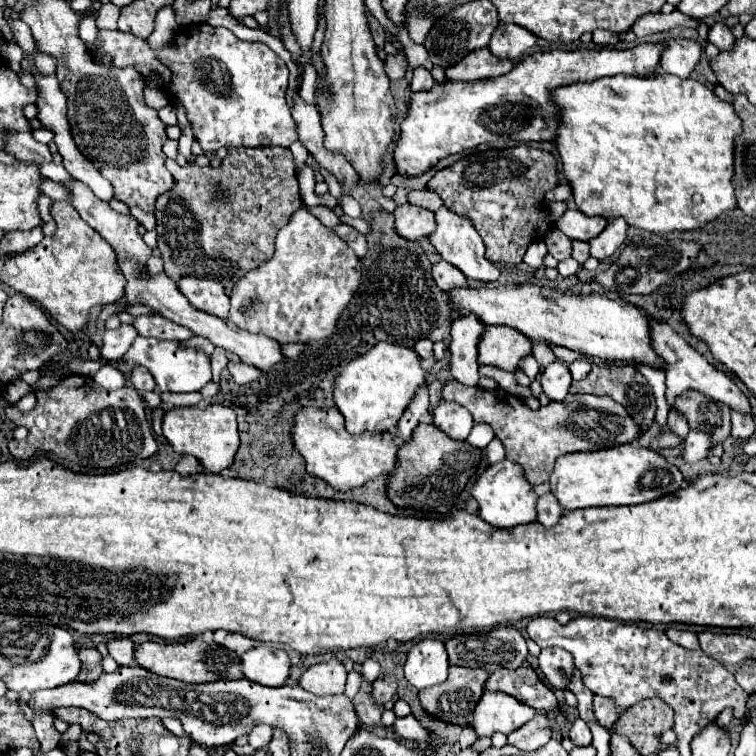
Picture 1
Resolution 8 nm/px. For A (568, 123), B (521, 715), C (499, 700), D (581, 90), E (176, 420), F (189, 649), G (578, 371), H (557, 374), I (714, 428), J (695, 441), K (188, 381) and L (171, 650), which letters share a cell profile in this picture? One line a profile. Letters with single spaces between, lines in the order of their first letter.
A D
B C
E
F L
G
H
I
J
K

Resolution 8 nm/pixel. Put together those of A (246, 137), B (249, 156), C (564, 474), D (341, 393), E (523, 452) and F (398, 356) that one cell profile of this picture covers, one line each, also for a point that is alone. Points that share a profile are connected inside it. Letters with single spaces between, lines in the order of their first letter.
A
B
C
D F
E

